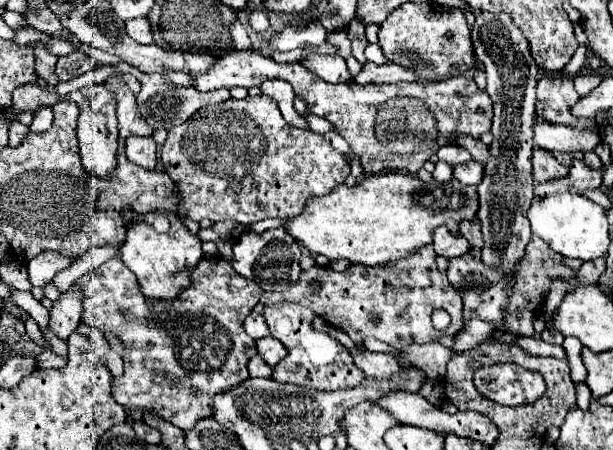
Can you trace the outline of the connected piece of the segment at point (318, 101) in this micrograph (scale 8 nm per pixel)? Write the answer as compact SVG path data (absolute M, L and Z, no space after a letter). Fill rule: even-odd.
M231 51L227 57L217 59L207 75L193 79L193 83L199 91L211 91L221 87L261 87L271 79L289 81L295 95L307 103L307 109L333 125L359 157L365 175L379 175L383 171L417 173L441 147L451 145L457 139L457 133L479 139L491 129L491 97L485 91L479 91L475 81L467 79L467 75L427 85L327 83L305 67L299 67L299 63L283 65L255 51Z

